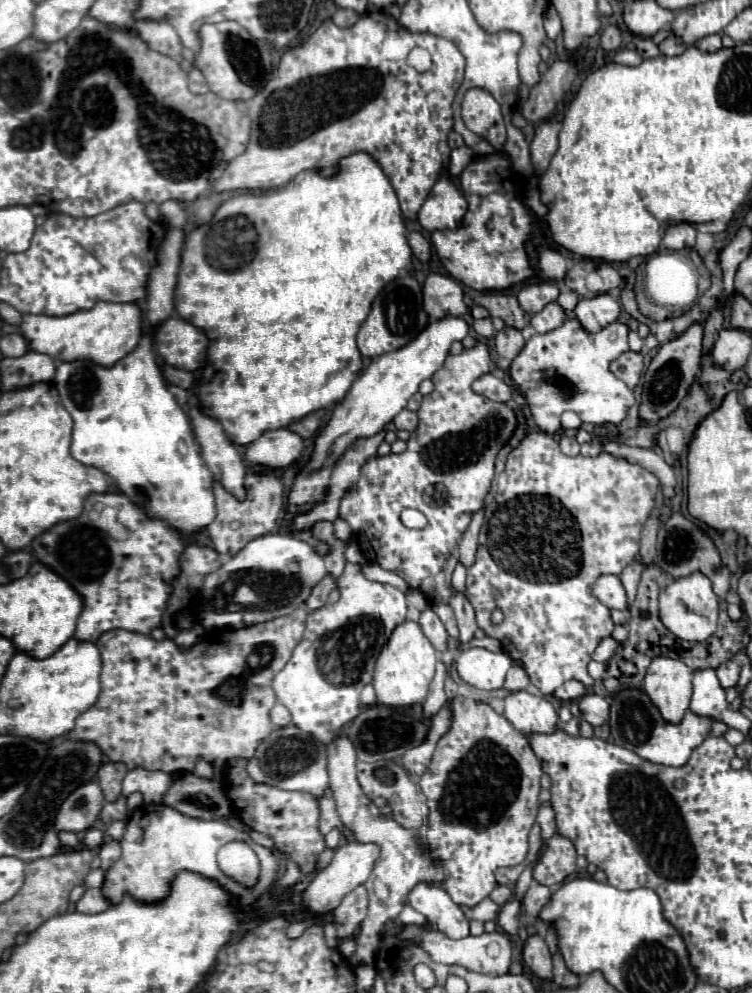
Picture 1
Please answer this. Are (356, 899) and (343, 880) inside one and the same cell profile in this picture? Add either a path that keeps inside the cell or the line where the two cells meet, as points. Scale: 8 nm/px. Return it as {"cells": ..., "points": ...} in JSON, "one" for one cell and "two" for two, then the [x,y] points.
{"cells":"two","points":[[332,913],[351,890],[355,890],[357,886],[364,885]]}

